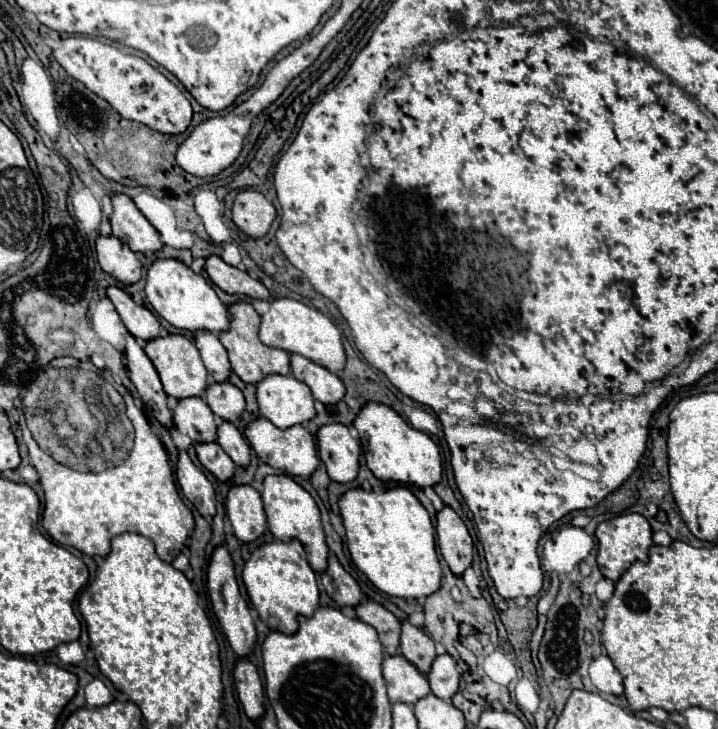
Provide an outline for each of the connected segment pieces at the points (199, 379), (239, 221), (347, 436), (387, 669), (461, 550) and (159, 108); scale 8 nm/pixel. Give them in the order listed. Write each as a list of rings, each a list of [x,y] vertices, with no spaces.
[[[184,334],[158,336],[158,338],[152,338],[152,340],[146,342],[144,352],[152,360],[154,368],[158,370],[164,392],[168,396],[174,396],[178,400],[186,398],[186,396],[202,396],[202,392],[208,386],[208,372],[206,372],[204,364],[202,364],[198,348],[194,346],[194,342],[190,338],[186,338]]]
[[[240,190],[232,204],[234,224],[248,236],[264,236],[276,218],[276,208],[256,190]]]
[[[324,424],[318,428],[318,454],[330,480],[352,482],[358,474],[360,444],[344,424]]]
[[[386,654],[382,660],[382,672],[392,702],[402,700],[406,704],[414,704],[430,692],[430,684],[426,676],[402,654],[396,656]]]
[[[444,506],[436,514],[436,532],[442,558],[456,576],[462,576],[474,554],[474,544],[466,524],[450,506]]]
[[[70,36],[54,50],[54,58],[72,78],[104,98],[126,120],[146,124],[162,134],[182,134],[192,120],[192,106],[182,90],[140,56],[124,54],[96,38]]]

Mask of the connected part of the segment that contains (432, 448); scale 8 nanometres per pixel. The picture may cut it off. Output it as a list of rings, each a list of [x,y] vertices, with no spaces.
[[[366,402],[354,418],[354,426],[360,434],[368,468],[374,472],[376,478],[384,482],[394,480],[400,484],[416,484],[420,488],[440,482],[442,462],[438,446],[428,434],[408,426],[390,406],[380,402]]]

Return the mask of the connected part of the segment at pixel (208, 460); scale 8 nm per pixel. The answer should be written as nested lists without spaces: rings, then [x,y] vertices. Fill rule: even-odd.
[[[196,442],[196,456],[200,460],[200,464],[210,470],[218,480],[230,480],[236,464],[232,462],[232,458],[218,446],[218,442]]]

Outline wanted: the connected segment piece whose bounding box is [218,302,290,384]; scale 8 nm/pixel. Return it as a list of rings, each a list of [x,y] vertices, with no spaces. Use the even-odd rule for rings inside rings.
[[[236,302],[230,306],[230,312],[232,312],[232,322],[230,322],[230,328],[220,332],[218,338],[220,342],[224,344],[228,356],[230,356],[230,364],[232,364],[232,370],[244,380],[244,382],[250,382],[250,384],[256,384],[258,380],[262,380],[262,376],[268,376],[268,374],[290,374],[290,356],[288,352],[280,350],[280,348],[272,348],[272,346],[266,346],[260,338],[258,338],[258,326],[260,326],[260,316],[258,312],[252,308],[252,304],[248,302]]]

